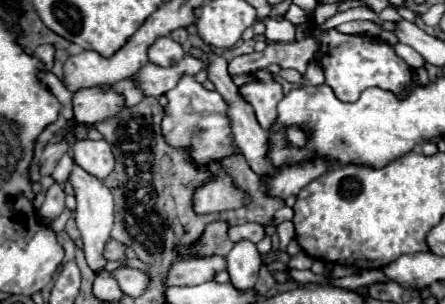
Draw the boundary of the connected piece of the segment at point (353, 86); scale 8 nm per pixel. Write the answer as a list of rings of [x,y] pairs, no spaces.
[[[316,26],[312,32],[314,40],[318,42],[318,64],[324,70],[326,84],[334,90],[336,98],[342,102],[356,102],[366,88],[382,88],[392,92],[396,98],[404,100],[408,90],[414,86],[412,68],[396,54],[394,46],[386,42],[376,42],[370,36],[358,34],[342,34],[336,28],[320,30]]]

